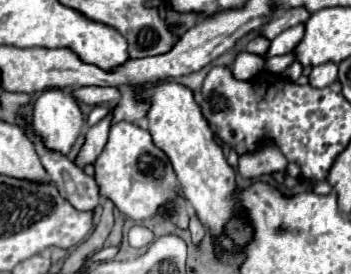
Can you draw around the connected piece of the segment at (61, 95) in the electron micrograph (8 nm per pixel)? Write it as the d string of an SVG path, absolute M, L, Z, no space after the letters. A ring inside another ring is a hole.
M57 88L39 94L33 104L33 130L43 138L47 150L59 150L67 156L83 128L85 118L73 96Z

